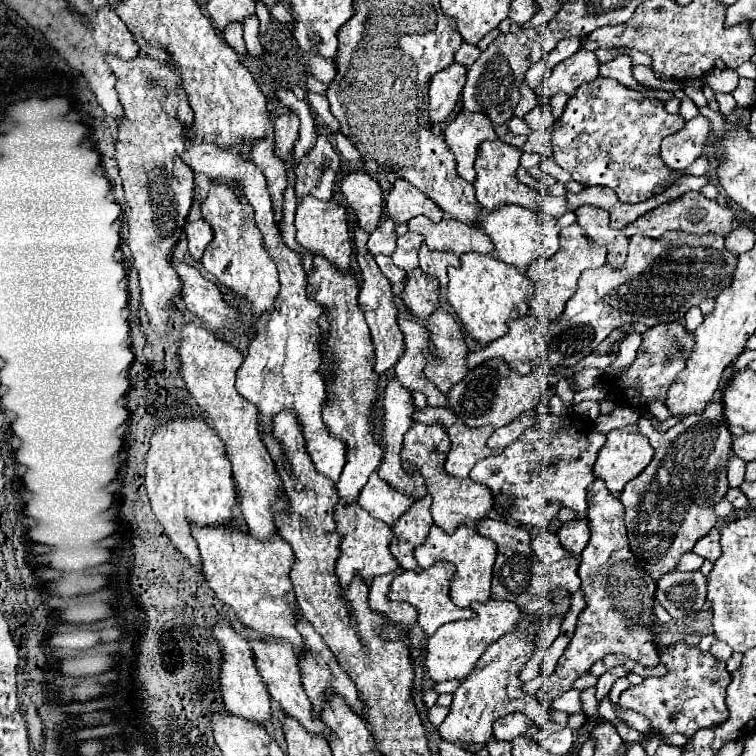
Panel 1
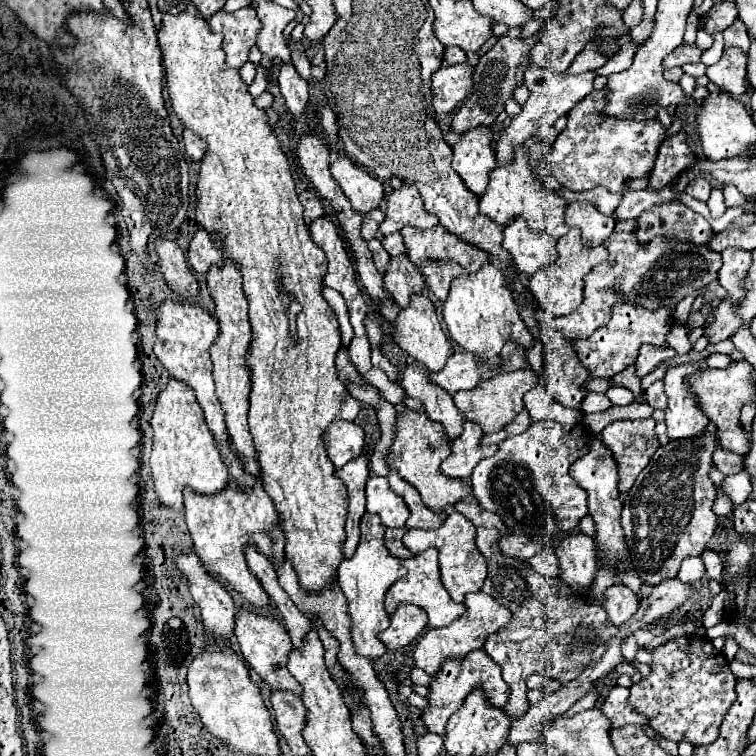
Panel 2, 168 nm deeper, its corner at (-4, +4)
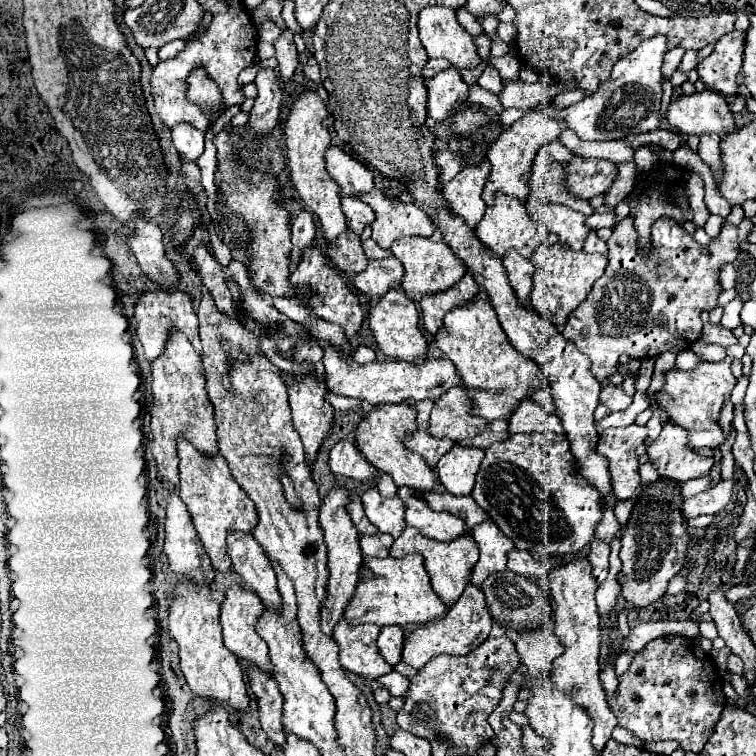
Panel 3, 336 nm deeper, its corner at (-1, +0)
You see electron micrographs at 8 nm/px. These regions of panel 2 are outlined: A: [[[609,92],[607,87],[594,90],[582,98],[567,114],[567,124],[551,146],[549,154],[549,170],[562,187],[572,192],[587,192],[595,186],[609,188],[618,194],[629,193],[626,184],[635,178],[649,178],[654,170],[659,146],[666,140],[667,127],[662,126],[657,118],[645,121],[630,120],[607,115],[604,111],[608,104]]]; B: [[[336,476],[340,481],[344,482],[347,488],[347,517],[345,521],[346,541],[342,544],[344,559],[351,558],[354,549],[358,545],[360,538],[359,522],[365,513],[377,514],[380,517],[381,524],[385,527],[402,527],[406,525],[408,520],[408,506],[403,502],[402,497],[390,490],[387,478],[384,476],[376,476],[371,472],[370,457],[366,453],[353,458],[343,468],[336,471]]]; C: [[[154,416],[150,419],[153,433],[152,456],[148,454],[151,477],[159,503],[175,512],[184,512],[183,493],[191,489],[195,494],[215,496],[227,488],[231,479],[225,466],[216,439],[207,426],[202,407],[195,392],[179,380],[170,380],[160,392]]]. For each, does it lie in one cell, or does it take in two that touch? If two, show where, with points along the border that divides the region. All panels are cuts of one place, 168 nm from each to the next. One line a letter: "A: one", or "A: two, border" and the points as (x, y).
A: one
B: two, border (372, 474), (364, 486), (364, 507), (367, 512)
C: one

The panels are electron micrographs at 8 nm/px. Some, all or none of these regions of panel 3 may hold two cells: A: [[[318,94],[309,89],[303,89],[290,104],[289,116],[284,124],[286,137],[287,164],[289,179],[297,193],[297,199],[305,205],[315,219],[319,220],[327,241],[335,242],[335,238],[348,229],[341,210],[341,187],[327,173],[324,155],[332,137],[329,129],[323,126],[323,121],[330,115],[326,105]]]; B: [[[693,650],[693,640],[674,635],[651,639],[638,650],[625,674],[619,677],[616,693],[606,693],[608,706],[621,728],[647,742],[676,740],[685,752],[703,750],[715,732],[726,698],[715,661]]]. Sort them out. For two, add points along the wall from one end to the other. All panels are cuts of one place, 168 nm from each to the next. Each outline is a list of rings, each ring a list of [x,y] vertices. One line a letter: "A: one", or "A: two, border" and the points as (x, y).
A: one
B: one

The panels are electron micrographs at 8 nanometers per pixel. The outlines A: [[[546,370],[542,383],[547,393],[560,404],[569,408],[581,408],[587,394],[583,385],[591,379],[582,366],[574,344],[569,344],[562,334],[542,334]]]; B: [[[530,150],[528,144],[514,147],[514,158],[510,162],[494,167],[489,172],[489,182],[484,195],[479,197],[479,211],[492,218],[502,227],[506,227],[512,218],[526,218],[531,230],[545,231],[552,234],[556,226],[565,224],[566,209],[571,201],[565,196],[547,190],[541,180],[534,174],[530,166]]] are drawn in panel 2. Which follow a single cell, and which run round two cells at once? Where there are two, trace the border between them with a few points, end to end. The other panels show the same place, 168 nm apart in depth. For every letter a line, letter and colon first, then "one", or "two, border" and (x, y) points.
A: one
B: one

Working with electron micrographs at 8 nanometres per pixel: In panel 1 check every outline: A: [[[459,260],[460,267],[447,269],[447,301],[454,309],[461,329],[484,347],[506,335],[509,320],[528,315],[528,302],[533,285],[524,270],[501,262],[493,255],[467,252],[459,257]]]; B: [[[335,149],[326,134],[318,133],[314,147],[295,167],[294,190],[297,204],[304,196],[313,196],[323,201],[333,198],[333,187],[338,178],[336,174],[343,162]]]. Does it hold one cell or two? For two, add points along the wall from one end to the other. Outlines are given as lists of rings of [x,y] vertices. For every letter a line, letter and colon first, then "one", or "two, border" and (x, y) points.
A: one
B: one

